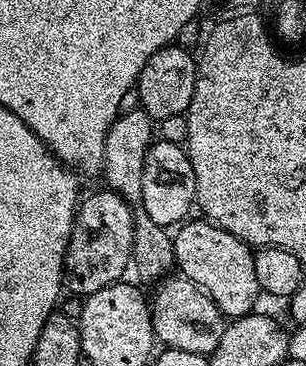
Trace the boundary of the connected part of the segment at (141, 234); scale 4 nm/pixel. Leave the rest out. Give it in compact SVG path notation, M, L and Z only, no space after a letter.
M122 110L107 129L107 141L103 141L103 157L99 171L100 174L105 174L104 186L121 197L133 214L132 270L137 270L137 275L141 279L160 281L174 270L175 264L172 234L166 228L155 225L155 221L147 217L143 205L143 161L145 154L149 152L149 146L155 141L153 127L155 127L155 120L146 111Z

